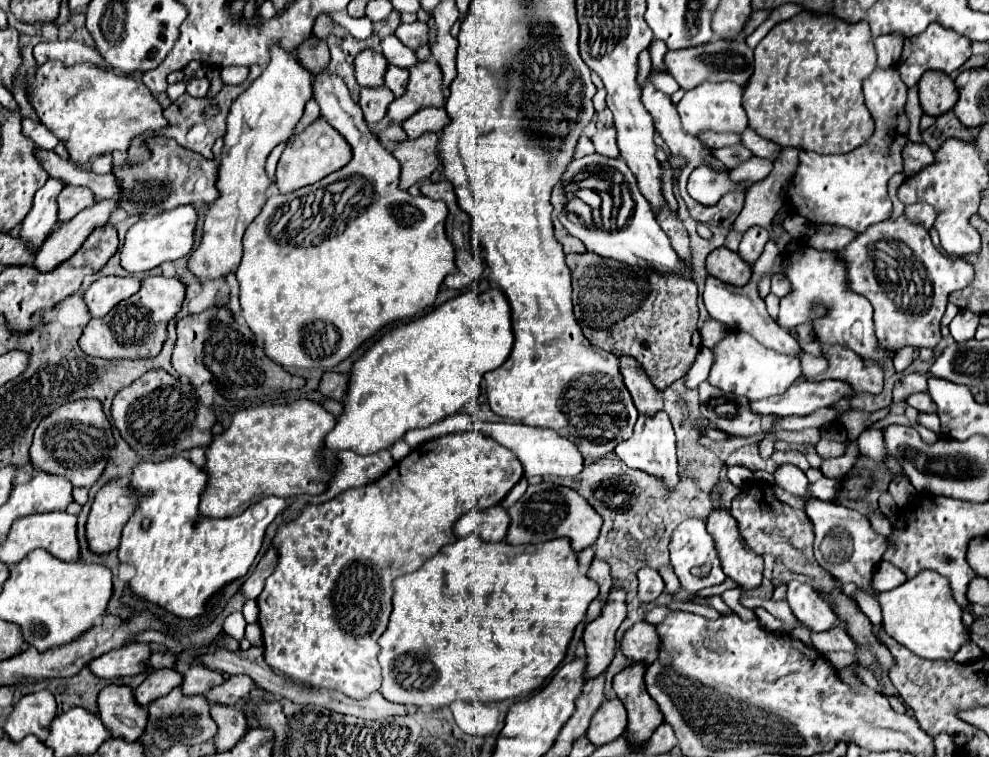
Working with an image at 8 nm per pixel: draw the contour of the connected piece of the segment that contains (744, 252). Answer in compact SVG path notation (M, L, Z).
M753 226L745 232L743 240L741 240L741 246L739 246L739 256L747 262L747 264L755 264L757 258L763 254L763 248L767 244L769 236L767 236L767 230L759 228L759 226Z

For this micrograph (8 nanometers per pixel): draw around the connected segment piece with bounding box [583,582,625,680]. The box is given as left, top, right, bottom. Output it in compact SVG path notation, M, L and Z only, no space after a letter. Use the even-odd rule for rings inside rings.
M613 582L609 598L601 610L601 614L585 626L583 642L587 650L587 666L585 666L585 680L599 676L615 658L615 632L625 620L625 590L619 582Z

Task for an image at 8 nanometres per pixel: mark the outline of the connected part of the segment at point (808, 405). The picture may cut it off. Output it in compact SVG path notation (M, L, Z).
M795 382L789 392L783 392L779 396L753 400L751 410L755 414L767 416L807 416L823 406L833 404L833 400L839 400L841 396L847 396L851 388L845 382Z

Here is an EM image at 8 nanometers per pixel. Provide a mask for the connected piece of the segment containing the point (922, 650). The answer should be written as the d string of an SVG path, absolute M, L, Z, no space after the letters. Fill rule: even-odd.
M921 572L899 588L877 594L877 598L885 632L921 658L951 660L965 642L971 642L969 630L961 622L961 608L951 596L949 582L937 576L937 572Z

